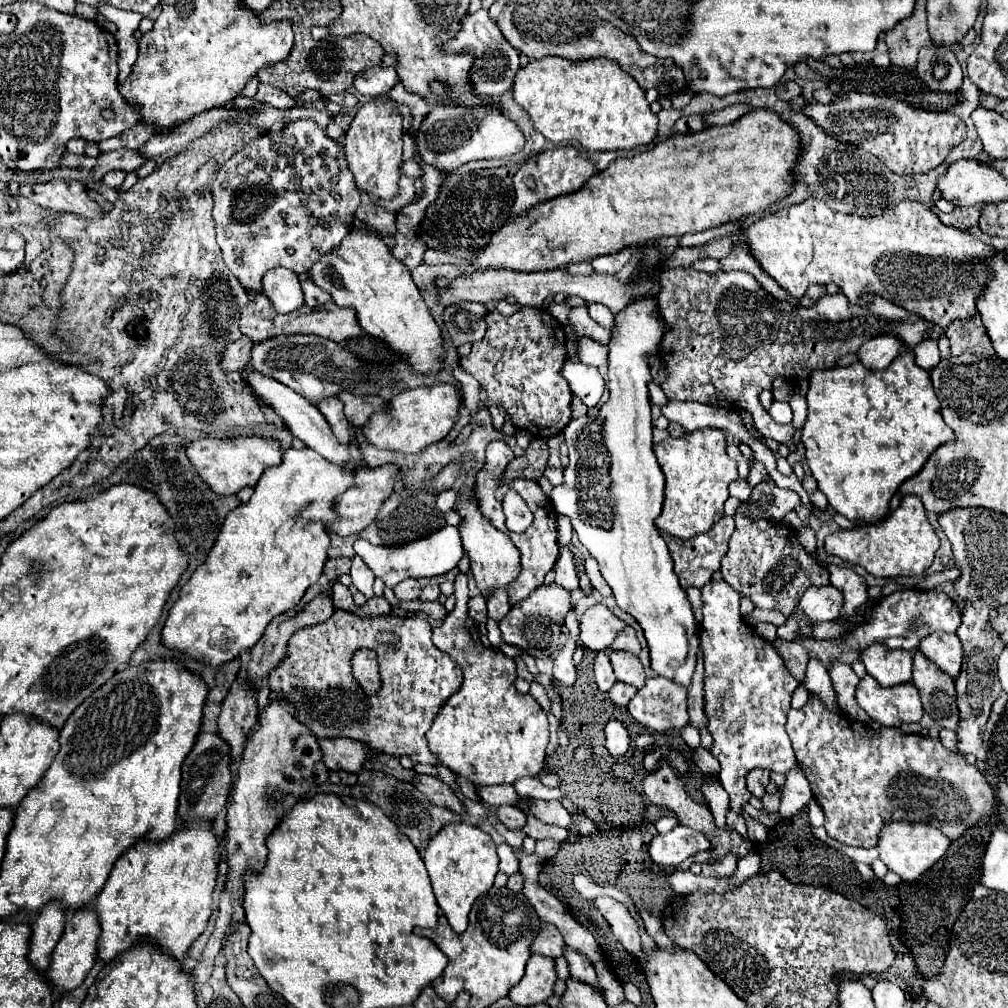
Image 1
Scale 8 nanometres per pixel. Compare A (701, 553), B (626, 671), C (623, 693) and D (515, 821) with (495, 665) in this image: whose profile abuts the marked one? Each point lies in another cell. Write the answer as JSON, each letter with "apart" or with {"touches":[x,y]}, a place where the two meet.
{"A":"apart","B":"apart","C":"apart","D":"apart"}

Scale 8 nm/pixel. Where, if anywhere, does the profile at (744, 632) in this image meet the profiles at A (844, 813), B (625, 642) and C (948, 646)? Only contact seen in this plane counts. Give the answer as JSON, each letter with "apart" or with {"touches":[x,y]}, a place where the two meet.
{"A":{"touches":[790,738]},"B":"apart","C":"apart"}

